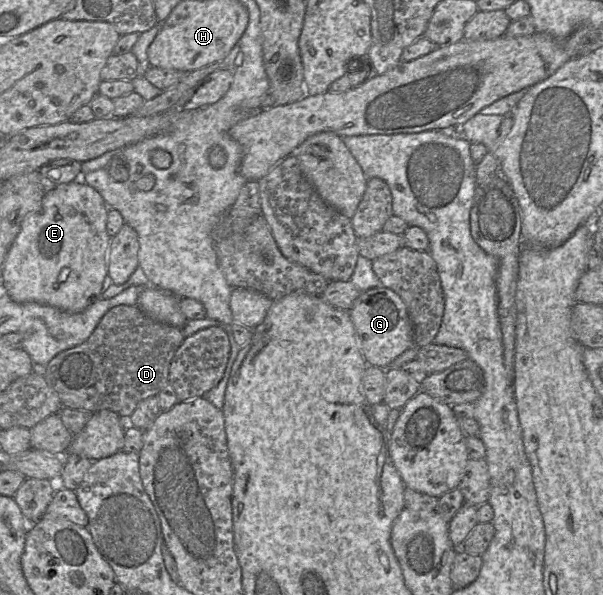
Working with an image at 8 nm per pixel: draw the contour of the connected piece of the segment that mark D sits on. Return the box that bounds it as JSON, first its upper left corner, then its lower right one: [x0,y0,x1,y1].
[44,305,184,427]

